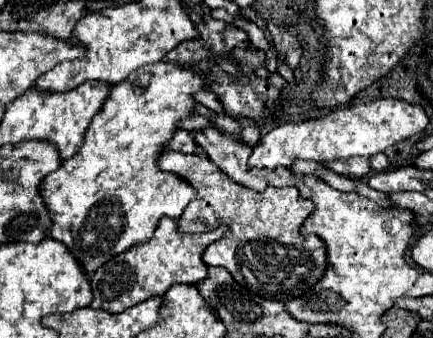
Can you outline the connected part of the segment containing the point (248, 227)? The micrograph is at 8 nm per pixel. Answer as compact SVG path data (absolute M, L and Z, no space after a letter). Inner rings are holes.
M165 151L159 157L159 167L185 177L185 181L197 189L197 197L179 217L181 231L193 233L217 229L221 223L229 225L229 231L205 249L205 265L225 267L239 285L259 297L275 301L301 297L323 279L327 271L327 245L317 235L305 237L301 233L301 225L315 211L315 205L311 199L305 199L297 187L267 187L265 191L253 191L231 181L207 155L197 153L185 155Z

